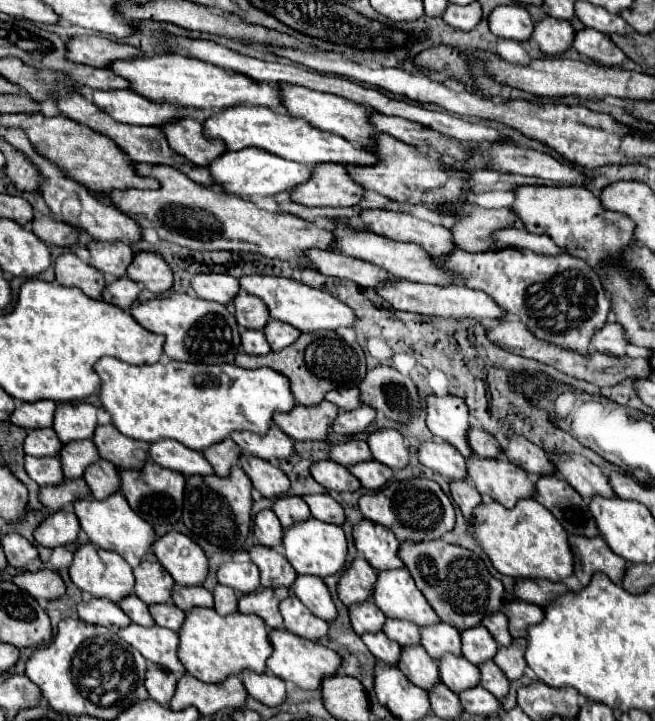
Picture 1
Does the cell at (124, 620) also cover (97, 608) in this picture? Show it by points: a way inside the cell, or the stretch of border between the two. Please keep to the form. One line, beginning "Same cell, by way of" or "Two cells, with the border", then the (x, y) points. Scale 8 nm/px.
Same cell, by way of (110, 612)

